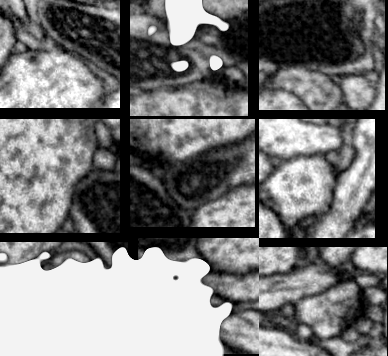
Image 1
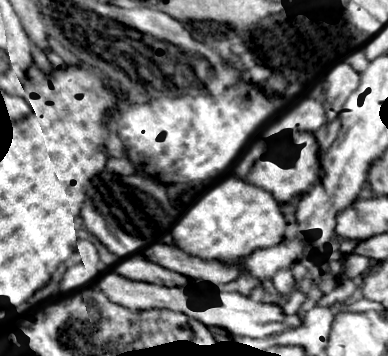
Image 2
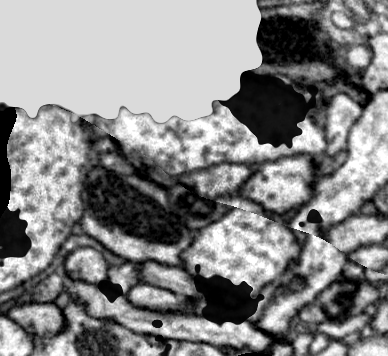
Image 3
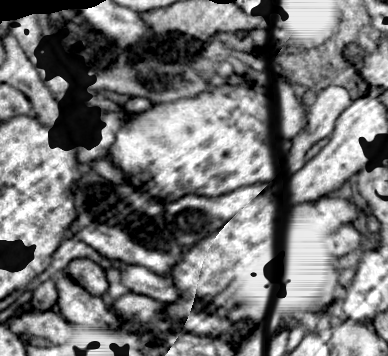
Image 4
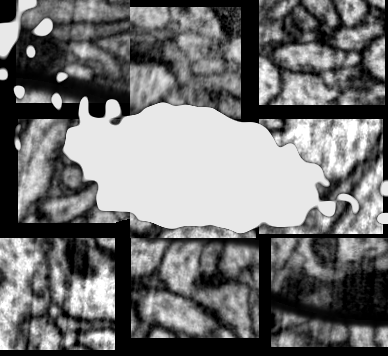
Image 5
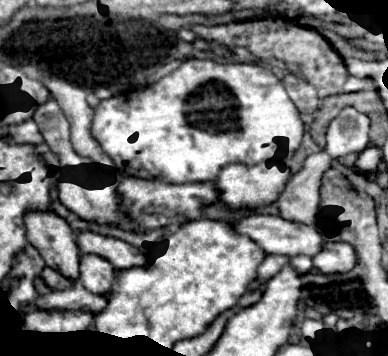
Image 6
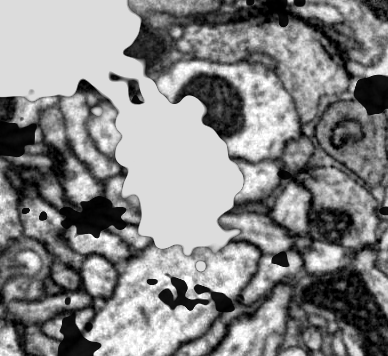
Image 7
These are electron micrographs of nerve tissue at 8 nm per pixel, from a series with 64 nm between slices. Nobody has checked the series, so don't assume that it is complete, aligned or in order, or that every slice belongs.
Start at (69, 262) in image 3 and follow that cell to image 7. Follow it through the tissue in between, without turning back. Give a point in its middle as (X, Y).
(99, 277)

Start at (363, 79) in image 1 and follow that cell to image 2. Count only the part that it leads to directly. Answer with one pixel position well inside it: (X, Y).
(341, 81)

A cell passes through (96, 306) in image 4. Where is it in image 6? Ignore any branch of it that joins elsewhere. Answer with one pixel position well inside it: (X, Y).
(45, 229)

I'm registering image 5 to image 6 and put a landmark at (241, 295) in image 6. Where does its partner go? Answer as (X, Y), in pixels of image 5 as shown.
(371, 147)

